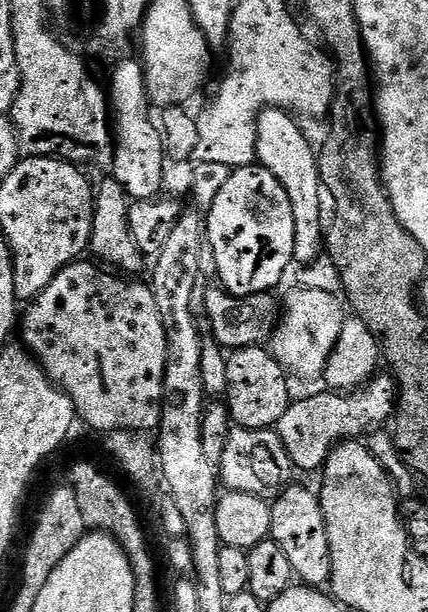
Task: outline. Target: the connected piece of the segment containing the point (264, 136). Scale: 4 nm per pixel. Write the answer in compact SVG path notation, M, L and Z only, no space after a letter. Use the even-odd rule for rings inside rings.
M266 108L261 112L258 116L256 160L261 167L268 169L278 179L292 202L292 214L296 218L294 258L300 265L316 259L318 251L321 253L324 248L324 224L322 228L324 189L318 176L316 148L310 145L309 138L302 133L302 128L297 122L299 123L291 113L280 108Z

